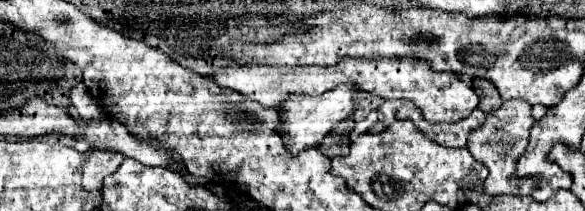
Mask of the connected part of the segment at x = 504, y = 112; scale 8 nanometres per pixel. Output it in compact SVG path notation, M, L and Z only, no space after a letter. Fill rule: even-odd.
M506 100L500 110L488 114L482 128L470 134L468 150L470 154L482 162L486 168L490 168L490 174L484 182L486 194L530 194L536 188L534 178L516 178L516 162L522 156L522 152L528 146L528 132L534 124L534 118L530 116L530 104L524 100Z

